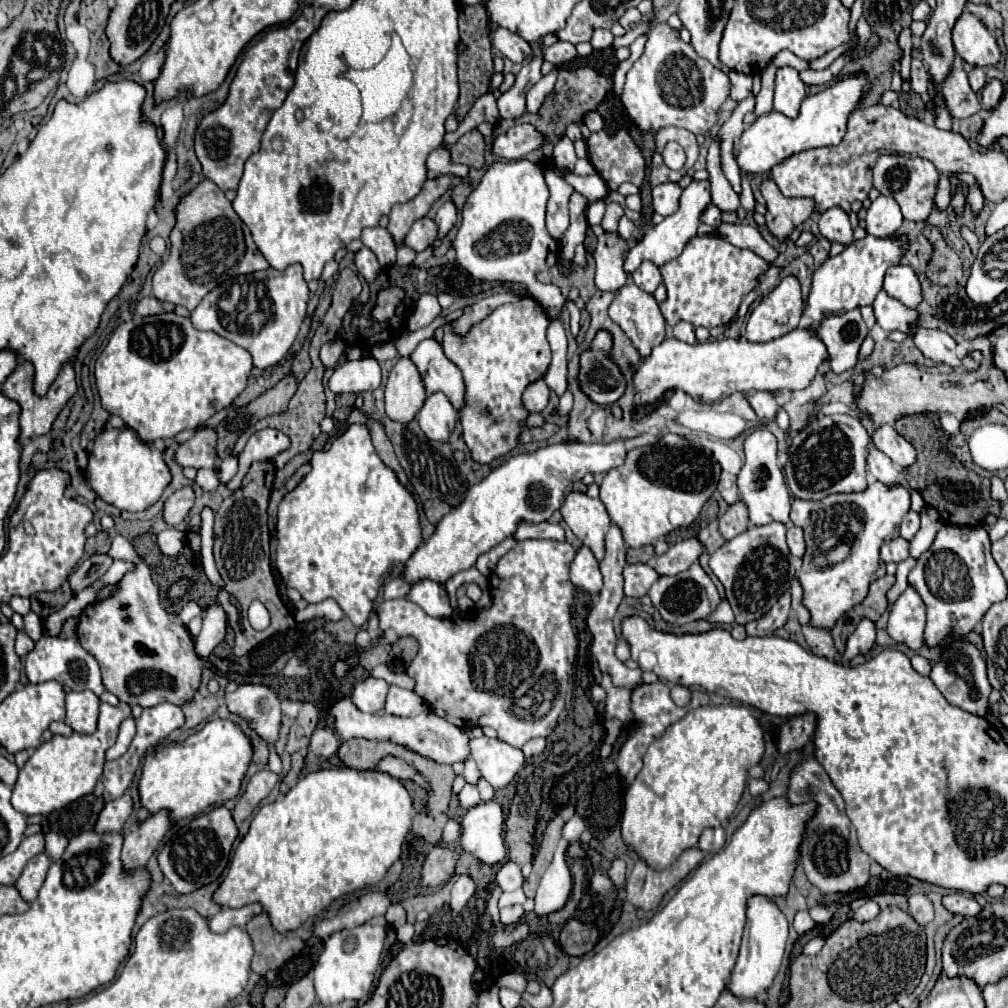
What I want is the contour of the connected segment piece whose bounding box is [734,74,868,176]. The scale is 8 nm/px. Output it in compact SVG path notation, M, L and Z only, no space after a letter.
M864 74L848 76L848 78L842 78L840 82L836 82L834 86L826 88L824 92L804 98L800 114L794 120L790 120L774 110L760 116L750 128L746 128L742 132L742 136L734 144L734 156L738 160L740 172L744 172L748 176L764 174L764 172L770 172L776 164L788 160L792 154L798 154L802 150L840 144L840 140L844 138L844 132L846 132L848 114L860 102L866 86L868 86L868 80Z

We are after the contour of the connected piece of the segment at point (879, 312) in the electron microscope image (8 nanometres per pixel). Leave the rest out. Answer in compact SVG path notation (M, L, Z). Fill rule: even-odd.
M884 290L876 296L872 308L874 308L876 324L886 332L892 332L892 330L910 332L910 324L918 322L918 312L914 308L908 308L898 300L890 298Z

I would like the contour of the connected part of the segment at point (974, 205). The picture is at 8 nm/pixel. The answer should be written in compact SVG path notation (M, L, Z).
M972 184L968 186L968 200L970 200L970 210L972 210L972 216L978 218L982 208L984 208L984 194L980 190L978 184Z

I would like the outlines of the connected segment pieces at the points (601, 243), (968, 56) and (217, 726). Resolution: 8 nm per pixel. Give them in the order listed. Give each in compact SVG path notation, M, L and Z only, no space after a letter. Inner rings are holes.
M602 234L598 238L598 244L594 248L594 260L596 260L596 286L600 290L616 292L626 284L628 276L622 270L626 252L628 244L618 234Z
M968 10L962 12L952 30L956 54L972 66L996 66L1000 60L1000 46L990 30Z
M214 718L182 742L159 744L144 760L140 778L140 800L150 814L160 808L170 810L170 818L196 816L202 810L222 804L238 794L242 778L252 762L252 740L238 724Z

